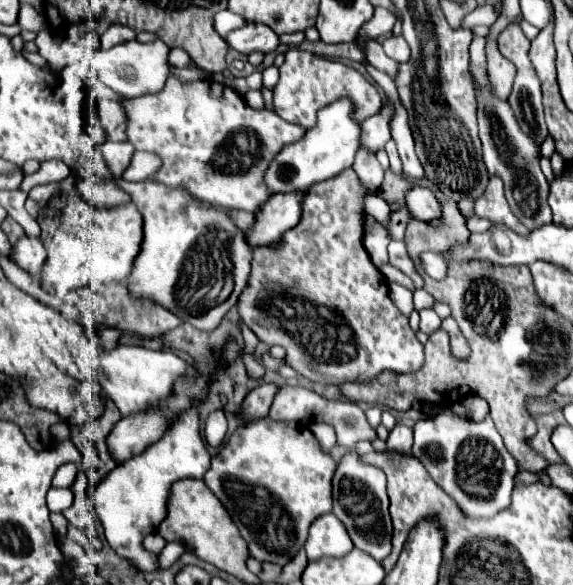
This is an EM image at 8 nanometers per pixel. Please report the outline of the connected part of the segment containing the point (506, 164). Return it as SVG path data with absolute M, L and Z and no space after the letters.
M474 38L470 46L470 70L478 84L478 126L480 126L480 140L482 140L482 152L484 152L484 164L490 174L498 174L504 180L504 190L508 204L514 212L514 216L528 228L540 228L544 224L552 222L552 212L548 206L548 194L550 184L544 178L538 160L534 154L538 152L532 138L528 138L516 124L516 118L512 114L512 108L508 102L500 102L496 96L492 96L488 86L488 70L486 70L486 54L484 54L484 38Z

